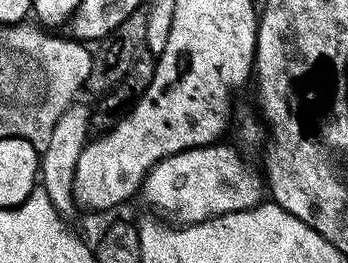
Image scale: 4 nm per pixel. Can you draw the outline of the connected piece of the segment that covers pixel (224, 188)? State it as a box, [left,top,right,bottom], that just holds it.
[142,143,266,226]

